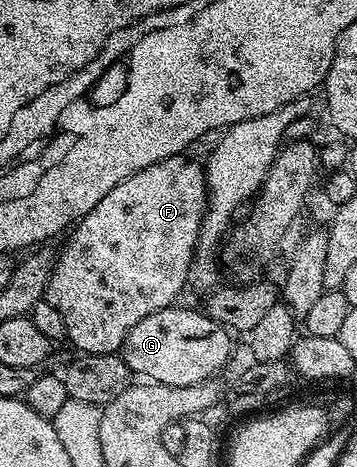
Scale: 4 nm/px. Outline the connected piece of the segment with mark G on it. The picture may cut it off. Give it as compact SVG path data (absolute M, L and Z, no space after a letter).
M179 307L157 310L149 314L149 318L141 318L141 322L129 330L121 355L136 377L184 388L208 383L230 362L232 333L206 311Z

